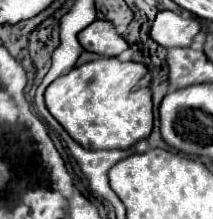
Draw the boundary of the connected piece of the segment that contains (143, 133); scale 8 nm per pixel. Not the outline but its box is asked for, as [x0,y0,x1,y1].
[45,58,153,148]

